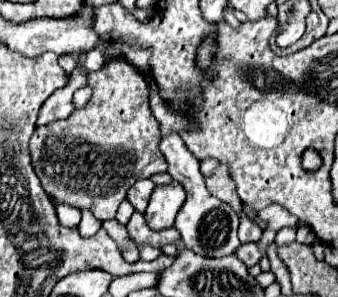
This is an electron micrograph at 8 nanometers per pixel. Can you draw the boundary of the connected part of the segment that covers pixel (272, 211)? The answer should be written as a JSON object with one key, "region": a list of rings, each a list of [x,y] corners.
{"region":[[[278,204],[266,206],[264,210],[258,212],[258,216],[268,222],[268,228],[266,228],[264,234],[262,234],[262,240],[258,242],[258,246],[262,248],[262,252],[266,252],[266,246],[274,242],[274,236],[276,236],[276,232],[278,232],[280,228],[284,228],[284,226],[294,226],[294,228],[296,228],[296,222],[298,222],[296,216],[292,216],[288,210],[284,210],[284,208],[278,206]]]}

